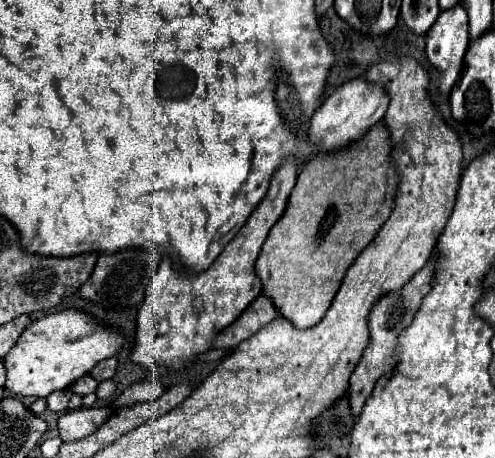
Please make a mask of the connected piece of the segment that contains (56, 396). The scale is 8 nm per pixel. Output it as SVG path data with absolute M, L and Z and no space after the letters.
M64 389L64 391L54 391L52 395L46 397L48 409L50 409L50 411L66 411L70 397L72 397L72 393L70 393L68 389Z

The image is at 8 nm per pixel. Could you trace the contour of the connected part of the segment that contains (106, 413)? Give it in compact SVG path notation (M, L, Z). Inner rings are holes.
M78 409L78 411L68 411L58 419L58 429L62 441L78 441L88 435L92 435L108 417L112 415L110 409Z

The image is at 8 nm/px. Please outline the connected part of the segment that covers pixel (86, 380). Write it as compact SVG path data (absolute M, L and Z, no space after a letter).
M84 375L70 385L70 391L76 395L88 395L88 393L94 393L96 387L98 387L98 383L90 375Z

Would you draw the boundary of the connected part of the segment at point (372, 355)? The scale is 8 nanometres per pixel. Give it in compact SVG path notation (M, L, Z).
M432 255L430 261L426 263L426 267L422 271L418 271L408 285L404 285L402 291L396 291L396 293L388 293L384 295L384 299L380 299L372 313L370 313L370 343L368 347L364 349L356 369L352 371L352 377L350 377L350 407L352 407L352 415L358 417L364 403L366 403L366 397L372 393L374 389L374 383L388 373L388 369L392 369L394 365L394 351L396 351L396 343L398 343L398 335L402 333L402 329L412 321L412 317L416 315L416 309L420 307L420 301L422 297L426 297L426 293L430 291L430 283L434 279L434 263L436 263L436 257Z

